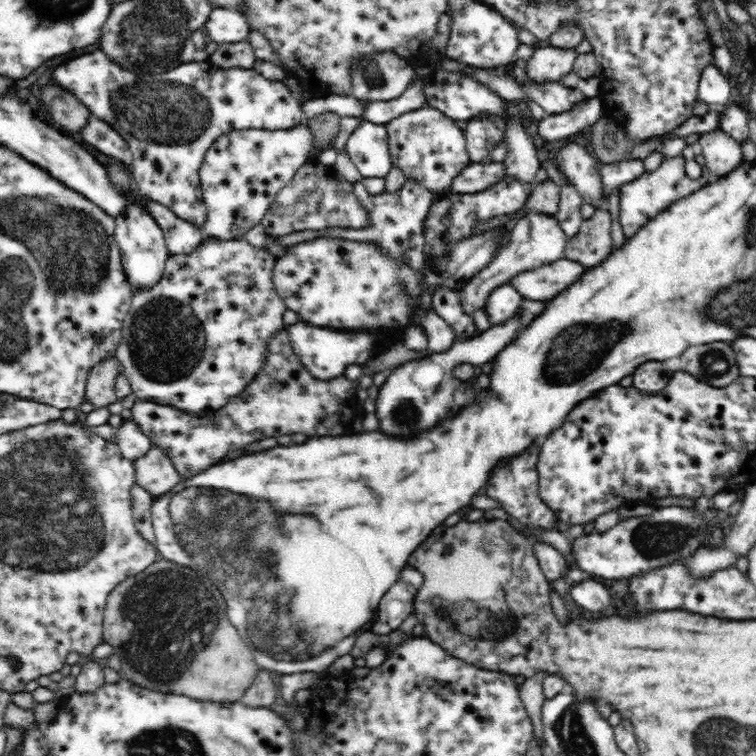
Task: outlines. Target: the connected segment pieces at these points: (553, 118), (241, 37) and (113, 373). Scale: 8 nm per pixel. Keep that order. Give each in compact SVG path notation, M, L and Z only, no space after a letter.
M598 96L586 98L570 110L544 116L539 123L538 136L553 147L592 127L602 117L603 106Z
M220 7L212 9L202 28L208 40L216 44L246 41L251 31L242 12Z
M110 356L98 362L87 378L85 388L85 402L94 405L94 408L104 408L117 403L122 399L115 393L115 380L119 375L121 364L115 356Z

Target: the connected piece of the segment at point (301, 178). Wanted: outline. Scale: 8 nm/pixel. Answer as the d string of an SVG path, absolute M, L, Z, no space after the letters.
M314 160L295 172L289 184L280 190L261 223L269 238L273 238L324 228L368 228L370 215L354 195L350 181L340 175L334 166L325 166Z

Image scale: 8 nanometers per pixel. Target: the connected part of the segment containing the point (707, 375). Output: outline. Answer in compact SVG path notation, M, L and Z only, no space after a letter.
M714 342L706 346L692 346L679 358L680 370L700 382L718 388L728 386L741 375L730 343Z

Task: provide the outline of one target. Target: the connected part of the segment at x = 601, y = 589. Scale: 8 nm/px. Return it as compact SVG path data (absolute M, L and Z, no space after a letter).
M594 577L573 585L570 597L576 602L576 605L590 612L602 612L606 606L610 606L610 600L612 600L608 587Z

